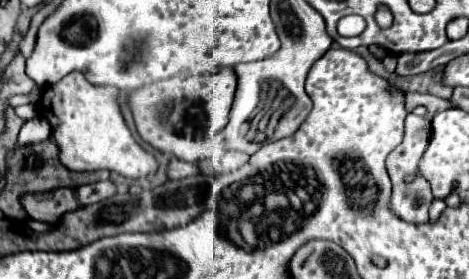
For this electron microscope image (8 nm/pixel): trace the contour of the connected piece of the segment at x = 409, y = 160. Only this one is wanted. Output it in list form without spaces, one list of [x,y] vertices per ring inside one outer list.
[[[409,113],[407,119],[405,119],[405,137],[403,137],[403,141],[401,141],[401,145],[397,145],[389,153],[389,157],[385,161],[389,179],[393,183],[389,209],[395,215],[399,215],[399,219],[409,221],[409,223],[427,223],[429,221],[429,213],[427,211],[429,211],[429,205],[433,201],[433,195],[431,195],[429,183],[417,171],[419,159],[421,159],[421,155],[425,153],[425,149],[429,145],[429,133],[431,133],[431,123],[427,119],[421,119],[421,117],[415,117],[415,115]]]

